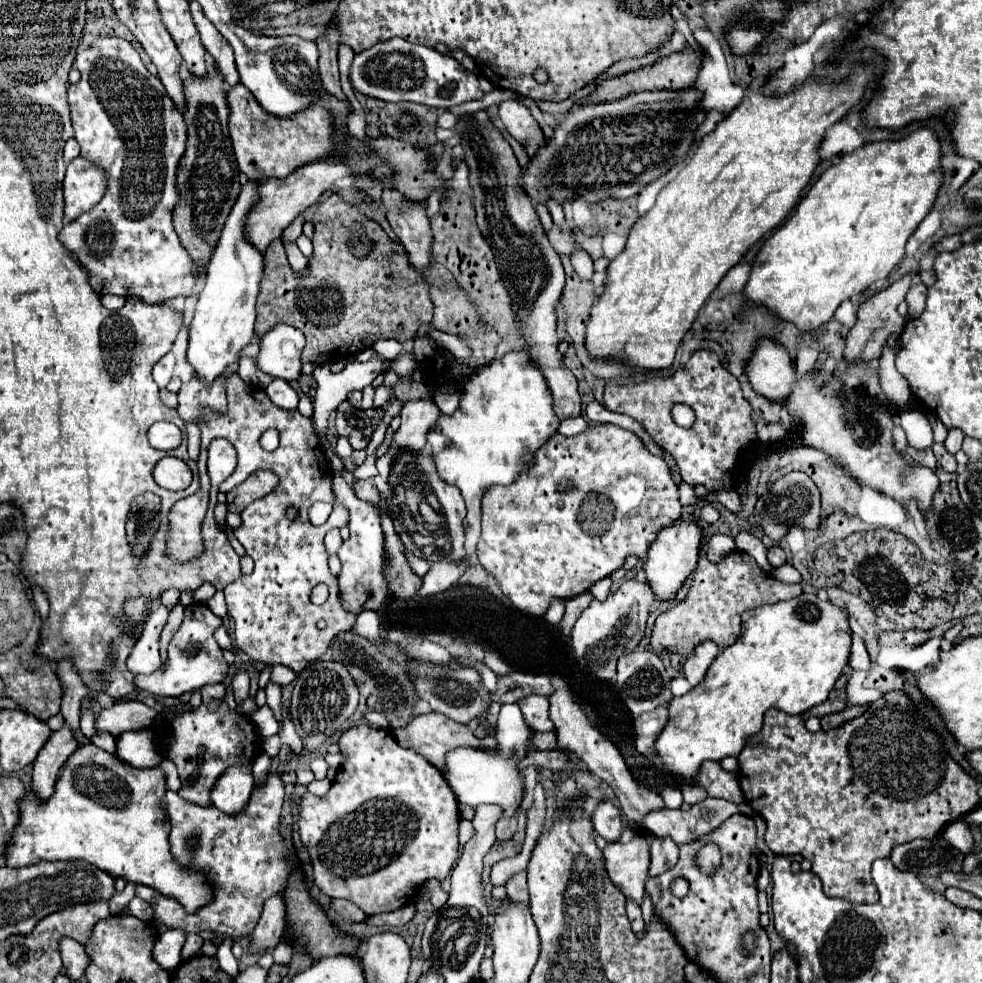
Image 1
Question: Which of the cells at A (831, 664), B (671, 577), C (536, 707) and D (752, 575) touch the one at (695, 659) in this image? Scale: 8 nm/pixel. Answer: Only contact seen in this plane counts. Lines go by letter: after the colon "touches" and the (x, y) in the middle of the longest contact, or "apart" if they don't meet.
A: touches (707, 670)
B: apart
C: apart
D: touches (700, 643)

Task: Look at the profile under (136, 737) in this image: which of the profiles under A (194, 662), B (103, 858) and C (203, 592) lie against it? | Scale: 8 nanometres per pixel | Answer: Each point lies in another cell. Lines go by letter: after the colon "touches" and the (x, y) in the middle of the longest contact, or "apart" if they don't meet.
A: apart
B: touches (133, 766)
C: apart

